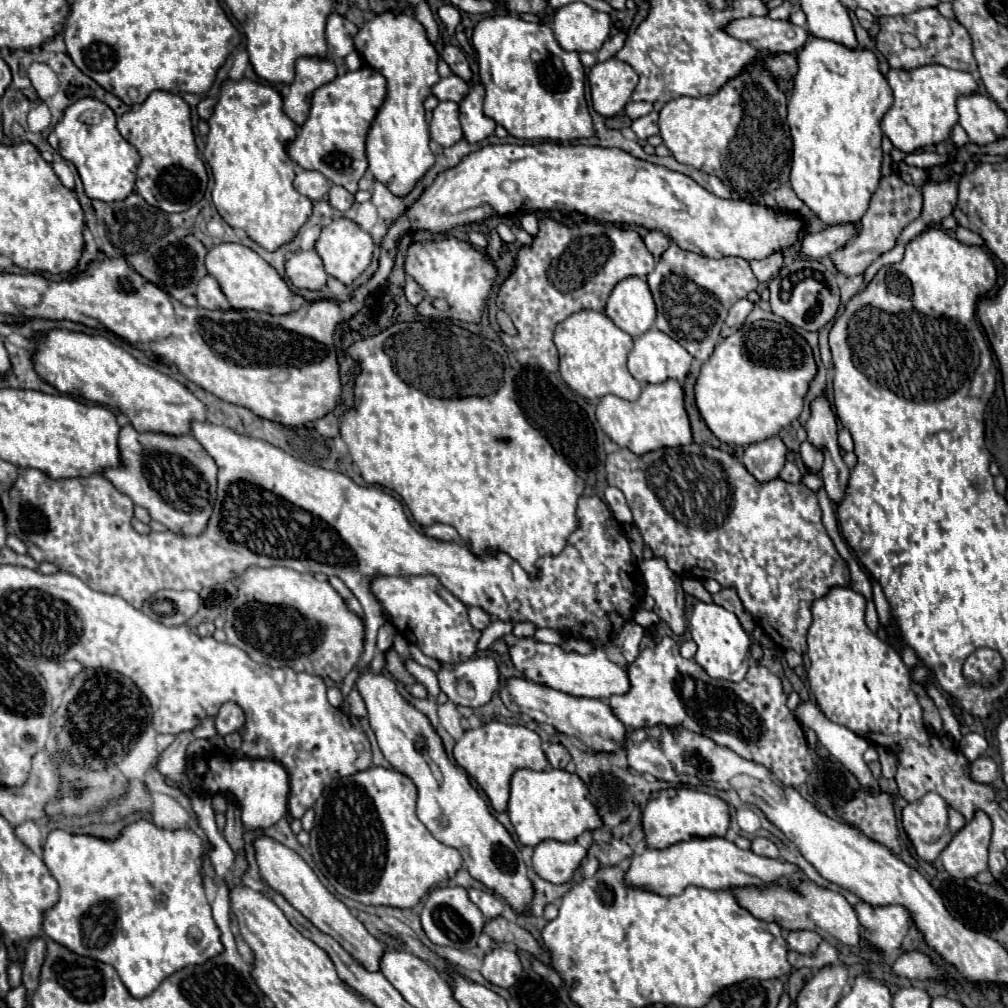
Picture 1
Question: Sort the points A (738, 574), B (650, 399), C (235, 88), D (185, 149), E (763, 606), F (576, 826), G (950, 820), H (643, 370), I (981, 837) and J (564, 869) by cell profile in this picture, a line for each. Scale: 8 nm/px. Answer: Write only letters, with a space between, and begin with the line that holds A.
A E
B
C
D
F
G
H
I
J

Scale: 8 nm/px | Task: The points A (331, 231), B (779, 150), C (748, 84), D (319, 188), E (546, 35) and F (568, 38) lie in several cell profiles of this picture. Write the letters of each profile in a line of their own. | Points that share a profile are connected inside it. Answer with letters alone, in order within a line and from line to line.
A
B C
D
E
F

